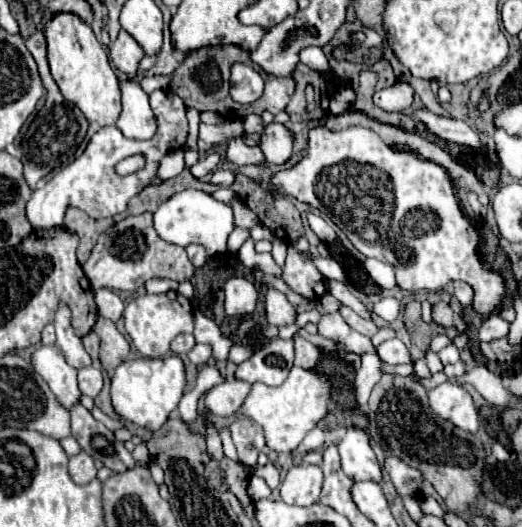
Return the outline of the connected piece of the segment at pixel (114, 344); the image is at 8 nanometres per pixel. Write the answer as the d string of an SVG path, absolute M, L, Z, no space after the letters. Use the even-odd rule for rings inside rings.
M99 317L93 331L101 337L101 353L99 353L99 359L101 359L101 365L103 369L113 375L113 371L127 359L129 355L129 343L127 339L117 331L115 323L105 319L105 317Z

